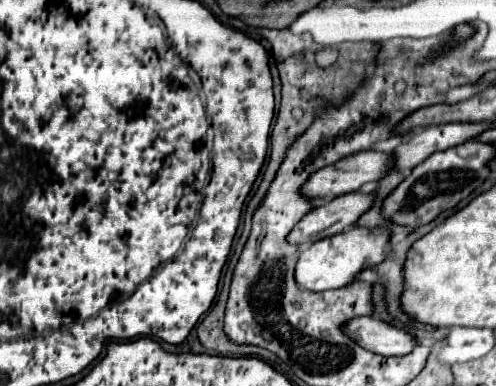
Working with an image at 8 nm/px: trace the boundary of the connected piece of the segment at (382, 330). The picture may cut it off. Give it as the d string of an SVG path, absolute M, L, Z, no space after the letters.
M356 317L350 323L346 323L344 331L358 345L364 345L372 353L380 353L386 357L408 355L416 345L414 335L376 317Z

